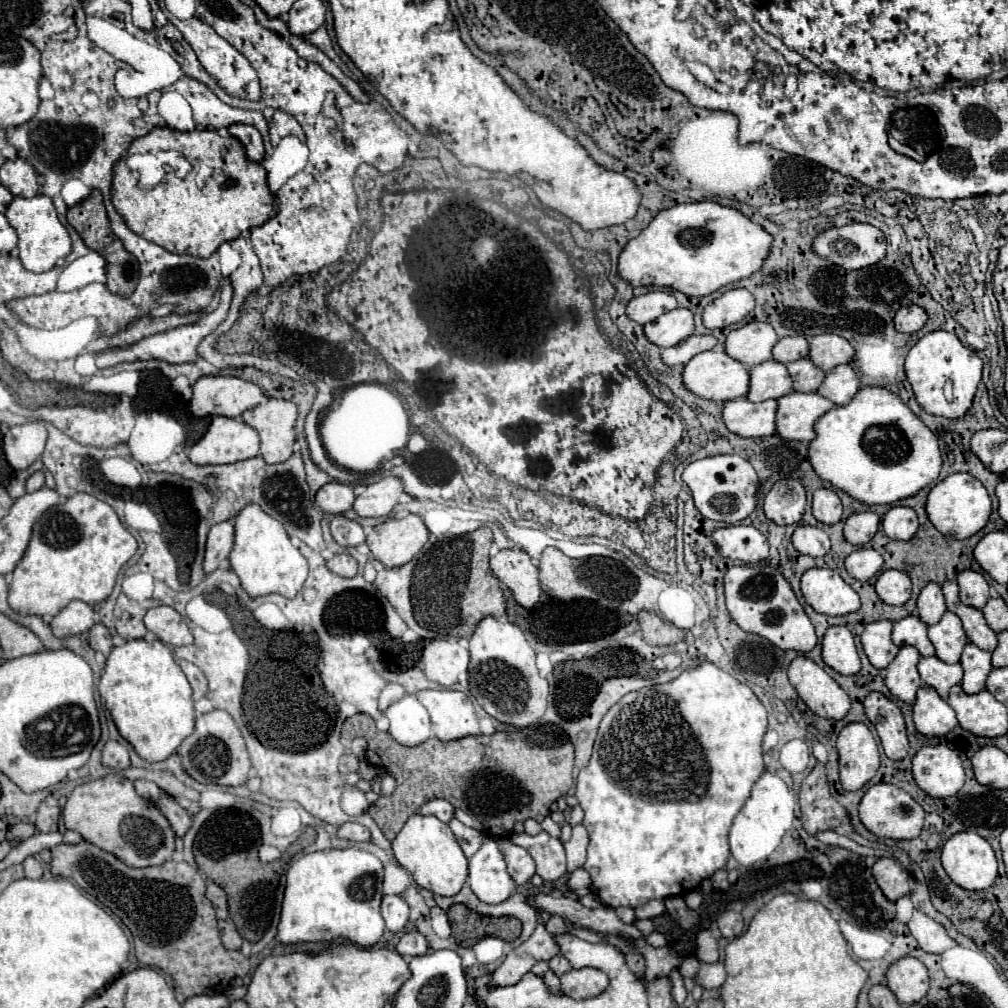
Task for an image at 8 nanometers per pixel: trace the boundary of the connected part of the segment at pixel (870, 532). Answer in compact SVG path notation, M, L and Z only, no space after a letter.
M870 510L850 514L848 520L844 522L844 538L850 544L864 546L874 538L874 534L880 528L880 522L882 522L882 518L876 512L870 512Z

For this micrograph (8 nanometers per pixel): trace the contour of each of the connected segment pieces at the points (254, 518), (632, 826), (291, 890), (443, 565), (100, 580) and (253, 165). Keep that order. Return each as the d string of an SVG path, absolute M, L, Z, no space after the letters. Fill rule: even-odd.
M248 504L246 508L242 508L234 518L234 526L236 538L230 552L230 564L248 596L258 598L270 592L278 592L286 598L294 598L308 576L308 560L300 554L296 546L292 546L284 526L262 512L258 504Z
M704 662L698 668L684 670L676 680L650 686L638 692L630 692L624 698L620 698L602 718L598 738L594 744L594 752L590 758L590 764L580 770L578 782L576 782L576 798L584 810L584 826L590 834L590 846L588 846L588 858L584 862L584 870L592 878L592 890L598 896L598 900L604 906L618 908L618 906L642 906L648 900L654 898L670 898L678 894L692 892L700 880L710 878L716 870L726 868L726 860L730 856L728 848L728 830L732 826L734 816L740 812L744 802L750 796L750 790L754 782L764 774L764 758L762 758L762 740L768 728L768 716L766 708L758 700L758 696L750 690L750 686L738 682L728 672L720 670L712 662Z
M330 848L308 852L290 864L282 902L282 920L276 938L282 944L348 940L360 946L374 946L384 934L380 914L384 866L360 848Z
M482 526L470 534L434 544L416 564L414 578L412 578L412 608L414 618L420 626L434 630L444 636L456 636L456 638L470 638L476 630L478 622L486 616L504 618L506 616L506 602L500 588L500 580L492 574L488 566L488 552L492 544L492 530L488 526Z
M78 492L70 496L66 504L54 506L42 518L36 520L28 548L12 572L8 602L16 612L36 614L36 616L44 614L56 616L72 600L82 600L94 606L112 594L120 568L136 554L136 550L138 550L136 538L124 528L114 508L88 492Z
M154 128L150 134L146 134L146 136L142 136L142 138L138 138L138 140L134 140L132 144L130 144L130 148L128 148L128 152L126 152L126 156L122 158L122 160L118 160L118 164L114 166L114 180L112 180L112 204L114 204L114 208L124 216L124 220L126 220L126 224L130 226L130 230L132 232L136 232L138 236L142 236L142 238L146 238L146 240L150 240L150 242L154 242L154 244L158 244L158 246L162 246L162 248L166 248L166 250L170 250L170 252L174 252L174 254L190 254L190 256L198 256L198 258L208 258L208 256L212 256L216 250L218 250L218 246L222 244L222 242L228 242L228 240L234 240L234 238L238 238L244 230L252 230L252 228L258 228L258 226L262 226L262 224L266 224L266 220L270 220L270 218L274 218L274 212L276 212L276 196L270 192L270 186L268 186L268 176L266 176L266 170L264 170L264 166L262 166L262 162L250 162L248 160L248 156L246 156L246 150L244 150L244 146L242 146L242 142L238 140L238 138L234 138L234 136L220 136L216 130L192 130L192 132L178 132L178 130L172 130L172 128ZM184 142L186 142L186 146L188 146L188 152L186 152L186 158L188 160L204 160L204 158L220 158L222 162L224 162L224 174L214 174L208 182L206 182L206 186L204 188L198 188L196 186L196 180L194 180L194 174L188 174L186 178L164 178L158 186L154 186L154 188L150 188L150 190L144 190L144 188L140 188L138 186L138 172L132 172L128 166L126 166L126 156L130 156L130 154L138 154L138 152L158 152L158 150L178 150L178 146L184 146Z

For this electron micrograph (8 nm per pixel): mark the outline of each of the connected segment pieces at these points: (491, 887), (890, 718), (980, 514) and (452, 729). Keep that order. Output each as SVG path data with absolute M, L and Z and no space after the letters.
M486 838L480 850L470 858L468 884L478 900L486 904L504 902L518 888L514 878L506 872L506 860L494 838Z
M870 692L866 696L864 710L868 720L876 726L884 754L892 760L902 760L910 748L902 710L880 692Z
M956 472L956 474L950 474L948 478L944 478L942 482L938 482L930 490L928 502L926 502L926 512L928 512L930 522L944 536L964 540L964 538L974 536L978 530L982 530L986 526L990 512L992 512L992 500L980 480L976 480L974 476L970 476L966 472Z
M450 688L422 690L416 694L416 698L430 712L432 730L436 738L448 742L470 734L480 734L474 704L464 692Z

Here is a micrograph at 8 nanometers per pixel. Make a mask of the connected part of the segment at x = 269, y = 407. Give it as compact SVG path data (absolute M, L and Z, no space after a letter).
M268 398L242 414L242 420L260 434L260 454L268 464L284 462L292 456L298 408L290 400Z

